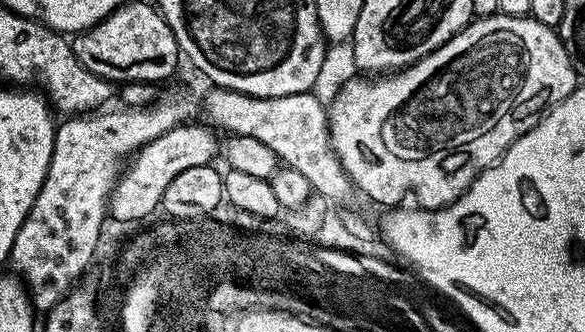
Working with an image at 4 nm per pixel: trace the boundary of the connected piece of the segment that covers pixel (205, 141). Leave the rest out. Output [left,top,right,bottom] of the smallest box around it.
[108,123,220,221]

